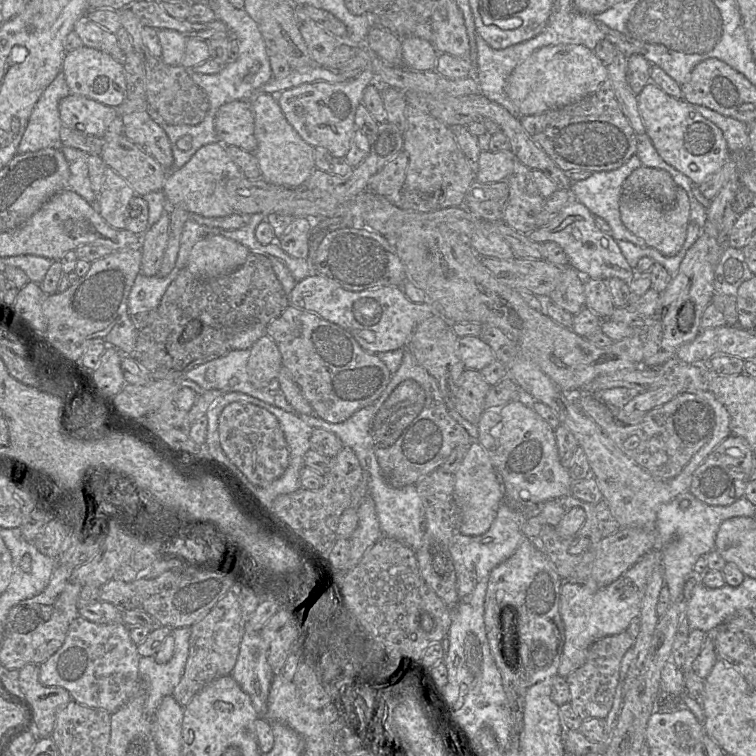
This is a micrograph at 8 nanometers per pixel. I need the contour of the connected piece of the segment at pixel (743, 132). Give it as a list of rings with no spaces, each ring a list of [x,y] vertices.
[[[694,105],[694,107],[703,117],[710,120],[722,131],[730,153],[749,149],[747,124],[702,105]]]

